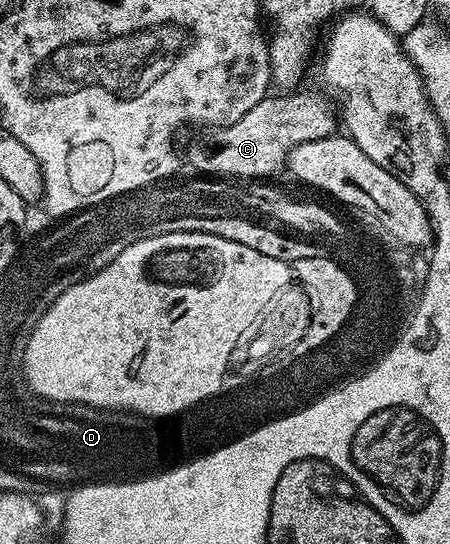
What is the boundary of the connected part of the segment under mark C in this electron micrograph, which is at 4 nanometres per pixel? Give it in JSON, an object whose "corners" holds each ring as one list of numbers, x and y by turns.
{"corners":[[270,93,258,101,225,132,220,151,208,157,198,153,194,163,206,169,229,171,237,180,260,181,265,178,263,175,272,175,287,164,293,147,337,134,338,111,333,104,331,107,316,95,292,94,296,93]]}

